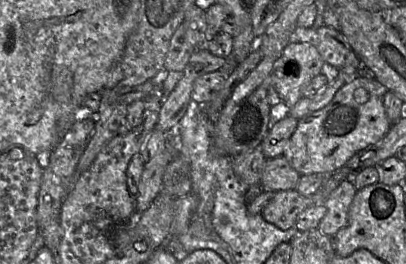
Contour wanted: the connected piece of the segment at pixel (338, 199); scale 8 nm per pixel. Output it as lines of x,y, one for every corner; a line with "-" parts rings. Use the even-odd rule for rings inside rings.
343,180
324,202
326,214
320,221
318,230
332,241
337,232
347,224
349,209
356,192
357,189
350,180

